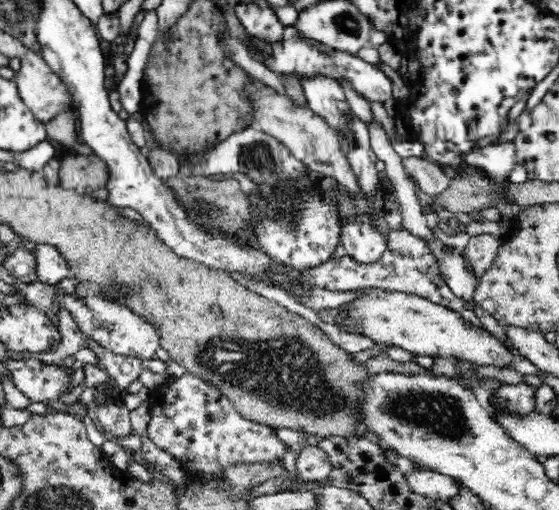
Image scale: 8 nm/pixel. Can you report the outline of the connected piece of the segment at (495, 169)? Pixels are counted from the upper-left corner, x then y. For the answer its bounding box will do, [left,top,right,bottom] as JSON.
[468,139,517,177]

